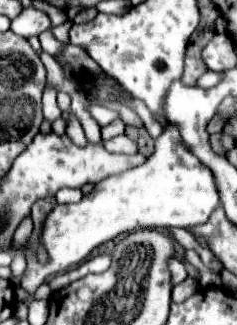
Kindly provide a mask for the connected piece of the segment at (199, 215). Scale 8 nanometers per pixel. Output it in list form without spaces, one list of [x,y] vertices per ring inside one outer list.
[[[167,122],[161,136],[155,140],[155,152],[143,166],[131,168],[119,176],[105,178],[77,204],[57,204],[43,220],[39,244],[47,250],[47,262],[41,262],[31,248],[31,240],[21,248],[27,268],[21,276],[21,286],[35,292],[49,276],[67,272],[81,264],[93,248],[117,238],[125,232],[167,226],[199,226],[205,224],[211,212],[219,206],[219,194],[213,184],[213,174],[185,146],[179,126]]]

